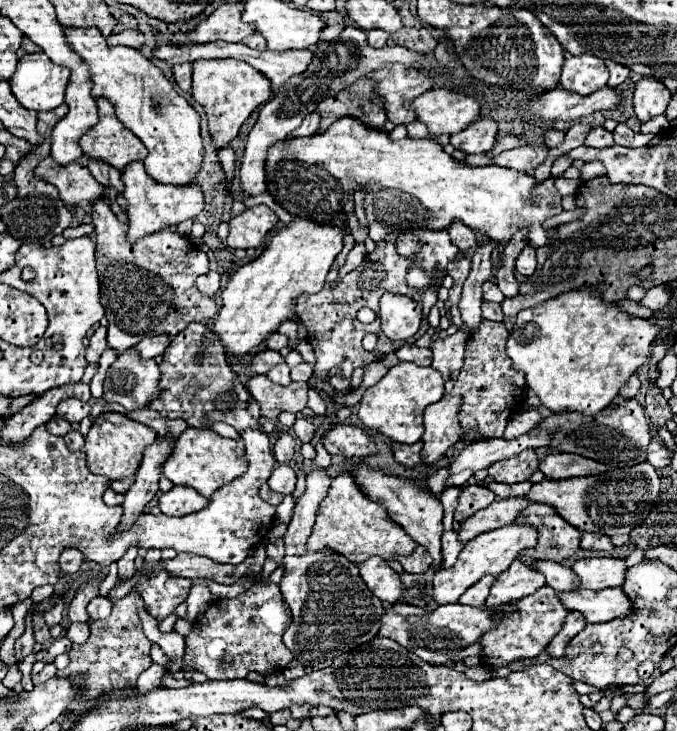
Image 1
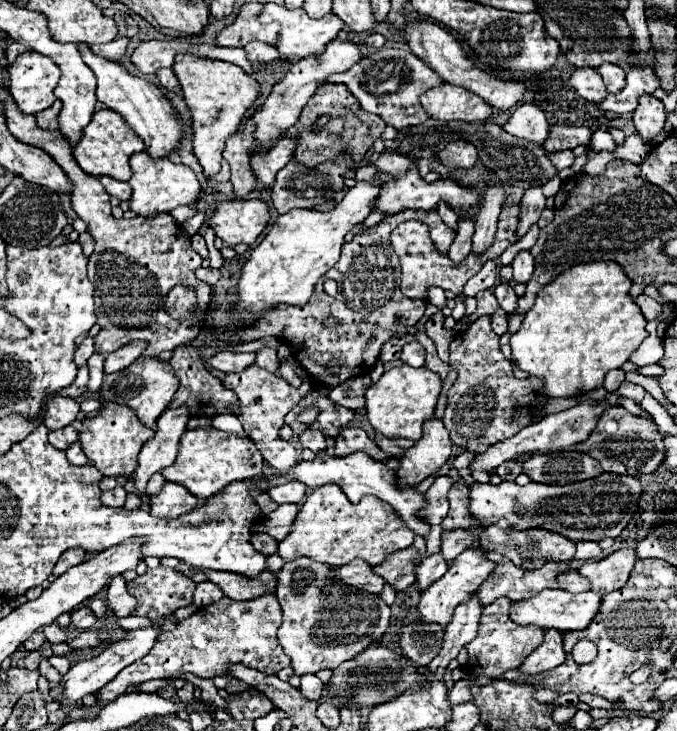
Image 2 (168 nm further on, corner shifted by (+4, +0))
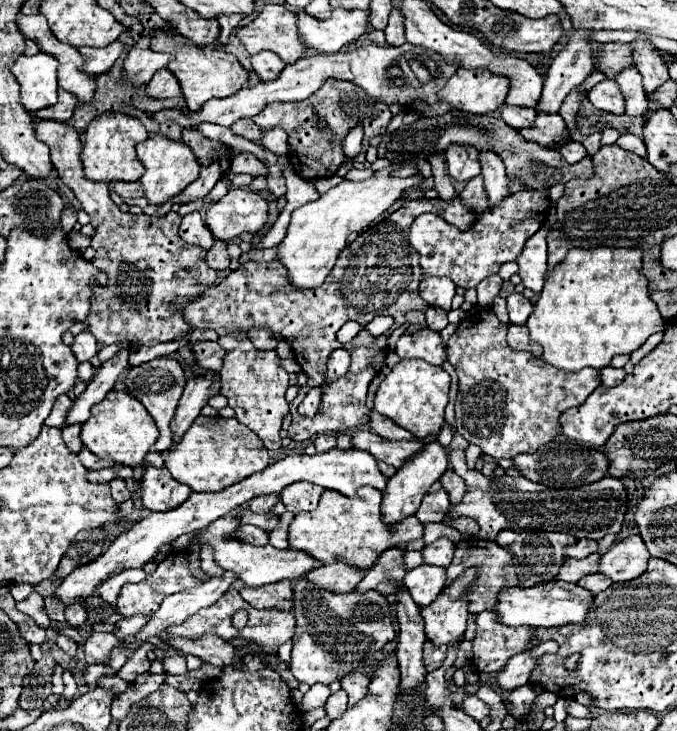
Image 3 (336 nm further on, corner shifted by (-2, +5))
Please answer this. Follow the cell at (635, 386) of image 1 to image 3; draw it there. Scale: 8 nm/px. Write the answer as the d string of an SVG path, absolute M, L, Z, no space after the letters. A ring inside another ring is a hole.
M606 367L604 371L600 371L600 379L604 387L616 387L620 381L624 381L626 371L624 369L616 369L616 367Z

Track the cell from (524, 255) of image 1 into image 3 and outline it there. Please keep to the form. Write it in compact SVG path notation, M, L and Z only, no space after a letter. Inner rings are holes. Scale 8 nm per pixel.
M548 225L540 227L524 245L524 251L516 259L520 265L520 277L522 283L540 293L544 285L544 275L546 275L546 235L548 235Z

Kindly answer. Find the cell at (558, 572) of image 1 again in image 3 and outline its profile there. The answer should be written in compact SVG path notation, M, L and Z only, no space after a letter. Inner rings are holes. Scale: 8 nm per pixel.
M592 573L592 575L584 575L578 581L578 585L588 589L588 591L592 591L592 593L600 593L600 591L608 589L612 585L612 581L606 575L602 575L602 573Z

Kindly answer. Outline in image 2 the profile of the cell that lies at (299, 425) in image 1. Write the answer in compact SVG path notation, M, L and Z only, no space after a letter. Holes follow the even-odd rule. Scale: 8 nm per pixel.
M306 428L302 434L300 434L300 444L304 448L310 448L312 452L320 452L320 450L326 450L326 438L320 430L312 430L312 428Z

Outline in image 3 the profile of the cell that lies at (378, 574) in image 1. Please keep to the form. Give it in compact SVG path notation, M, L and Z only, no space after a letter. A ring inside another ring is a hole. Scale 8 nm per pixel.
M334 561L332 565L322 565L318 569L312 569L308 573L308 579L316 583L316 587L320 589L348 593L360 583L360 579L364 579L364 571L344 561Z

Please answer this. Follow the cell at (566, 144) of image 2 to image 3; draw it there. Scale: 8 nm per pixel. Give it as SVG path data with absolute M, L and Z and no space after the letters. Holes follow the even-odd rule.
M538 113L536 117L536 123L528 129L522 129L520 131L526 139L532 139L544 147L552 147L554 143L558 143L560 139L566 139L570 129L566 127L564 119L558 115L558 113Z

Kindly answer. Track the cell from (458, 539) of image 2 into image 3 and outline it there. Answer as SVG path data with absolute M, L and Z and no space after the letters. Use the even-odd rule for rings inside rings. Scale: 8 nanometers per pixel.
M440 537L436 539L434 543L426 545L422 549L422 555L424 555L424 563L430 563L430 565L440 565L440 567L448 567L450 561L452 561L452 555L456 551L456 545L446 539L446 537Z

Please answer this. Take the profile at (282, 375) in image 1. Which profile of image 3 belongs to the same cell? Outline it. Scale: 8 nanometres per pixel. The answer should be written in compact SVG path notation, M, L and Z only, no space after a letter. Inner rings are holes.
M252 329L252 331L248 333L248 337L250 337L250 341L254 343L254 347L260 349L260 351L274 351L276 345L278 345L274 333L268 331L268 329Z

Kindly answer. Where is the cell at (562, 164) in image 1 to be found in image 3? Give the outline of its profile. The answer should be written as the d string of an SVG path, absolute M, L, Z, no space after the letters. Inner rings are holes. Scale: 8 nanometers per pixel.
M576 141L564 143L558 151L562 153L562 157L564 157L568 163L576 163L576 161L580 161L580 159L586 157L586 149L582 147L582 143L576 143Z

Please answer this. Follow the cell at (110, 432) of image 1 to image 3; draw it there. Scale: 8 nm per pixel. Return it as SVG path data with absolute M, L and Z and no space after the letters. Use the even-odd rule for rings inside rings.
M110 391L98 405L92 407L92 415L82 423L82 443L94 455L102 459L112 459L116 465L138 467L144 463L146 453L154 447L158 439L158 429L150 413L126 391Z

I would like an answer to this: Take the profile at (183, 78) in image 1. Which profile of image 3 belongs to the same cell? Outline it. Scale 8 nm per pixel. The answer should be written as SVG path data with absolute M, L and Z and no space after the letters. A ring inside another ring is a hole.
M160 69L160 71L156 71L154 79L146 85L146 95L154 97L154 99L166 99L166 97L180 97L182 91L180 91L180 83L172 75L172 71Z

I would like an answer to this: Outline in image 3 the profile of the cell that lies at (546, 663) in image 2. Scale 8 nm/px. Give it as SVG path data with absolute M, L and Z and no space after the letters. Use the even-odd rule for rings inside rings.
M542 641L540 645L528 649L528 651L522 651L518 655L514 655L508 665L504 667L504 671L498 673L498 685L506 691L512 691L516 687L522 687L528 683L530 679L530 673L534 671L538 659L544 655L544 653L558 653L560 645L558 643L552 643L550 641Z

